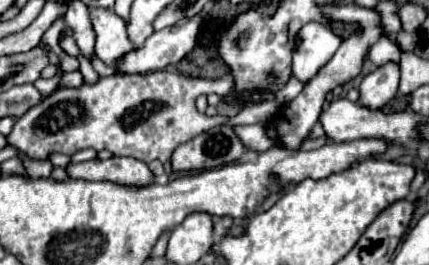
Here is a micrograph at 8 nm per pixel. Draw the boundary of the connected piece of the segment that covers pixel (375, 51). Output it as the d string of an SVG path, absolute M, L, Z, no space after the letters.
M383 36L371 50L369 50L369 60L375 64L375 66L383 66L387 62L397 62L399 60L399 54L401 50L387 38Z

